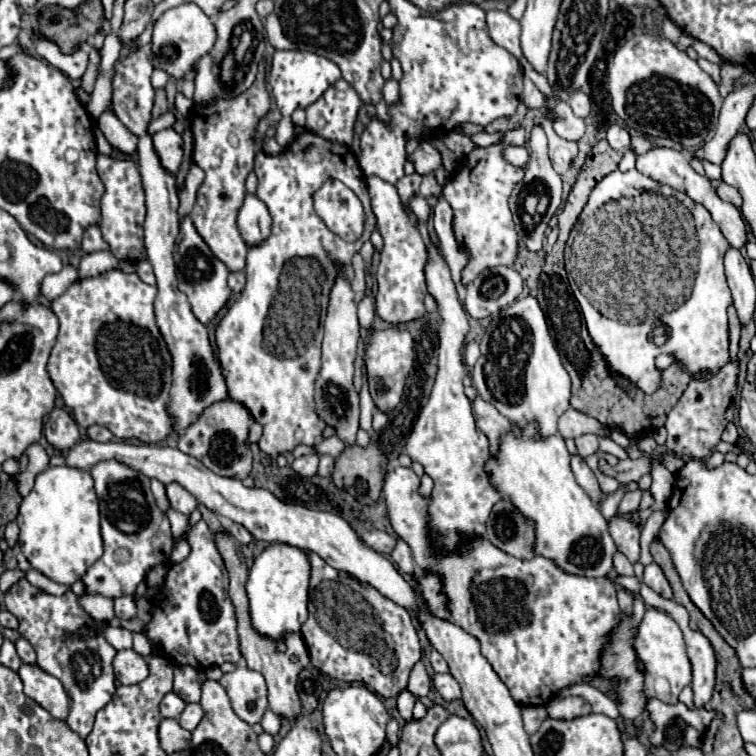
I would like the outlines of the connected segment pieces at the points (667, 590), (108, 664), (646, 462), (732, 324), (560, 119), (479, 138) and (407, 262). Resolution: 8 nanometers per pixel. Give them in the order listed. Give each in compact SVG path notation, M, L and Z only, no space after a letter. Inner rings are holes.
M651 562L649 566L645 566L645 572L643 572L643 582L653 588L657 594L661 594L663 598L673 598L673 592L671 592L671 586L663 574L663 570Z
M21 578L17 584L13 584L7 592L5 592L5 606L11 614L17 616L19 620L19 634L31 642L31 646L37 652L37 666L59 678L65 686L65 692L69 696L69 716L67 716L67 724L73 732L77 732L81 738L85 738L91 732L93 720L97 710L101 710L115 694L115 674L113 674L113 658L117 654L117 650L105 640L103 632L99 630L99 622L95 622L79 604L79 596L73 592L65 592L63 596L49 596L45 592L41 592L39 588L35 588L33 584L27 582L27 578ZM81 630L87 630L85 636L81 636Z
M641 456L637 460L619 460L617 466L609 466L603 458L599 460L599 468L601 472L613 476L619 484L627 484L627 482L637 482L643 474L649 474L651 472L651 466L653 466L653 456Z
M729 306L729 350L731 350L731 358L737 358L737 344L739 344L739 330L741 330L741 322L737 318L735 306Z
M559 102L559 106L555 108L555 122L553 122L555 132L565 138L565 140L581 140L585 134L585 122L581 118L577 118L571 110L569 104Z
M477 132L477 134L473 134L471 136L471 140L477 144L477 146L491 146L493 142L499 142L499 138L501 138L503 134L499 134L499 132L495 132L495 134L485 134L485 132Z
M367 178L367 189L371 198L371 206L379 224L379 232L383 236L383 250L381 262L375 274L377 280L377 294L375 294L375 308L377 316L389 324L403 324L411 320L419 320L426 314L423 301L427 294L424 268L427 250L421 234L412 224L401 208L401 200L394 185L377 178Z

